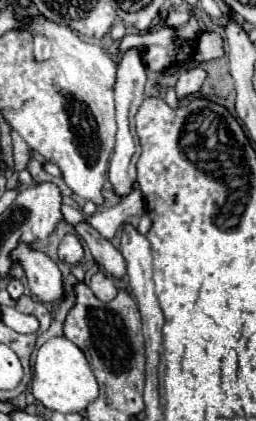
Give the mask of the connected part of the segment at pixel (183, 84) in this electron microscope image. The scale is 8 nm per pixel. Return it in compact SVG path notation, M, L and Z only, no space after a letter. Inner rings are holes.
M194 66L194 68L188 68L184 72L180 72L180 78L178 78L178 84L176 84L176 94L178 98L186 98L190 94L196 94L204 82L204 70L200 66Z

